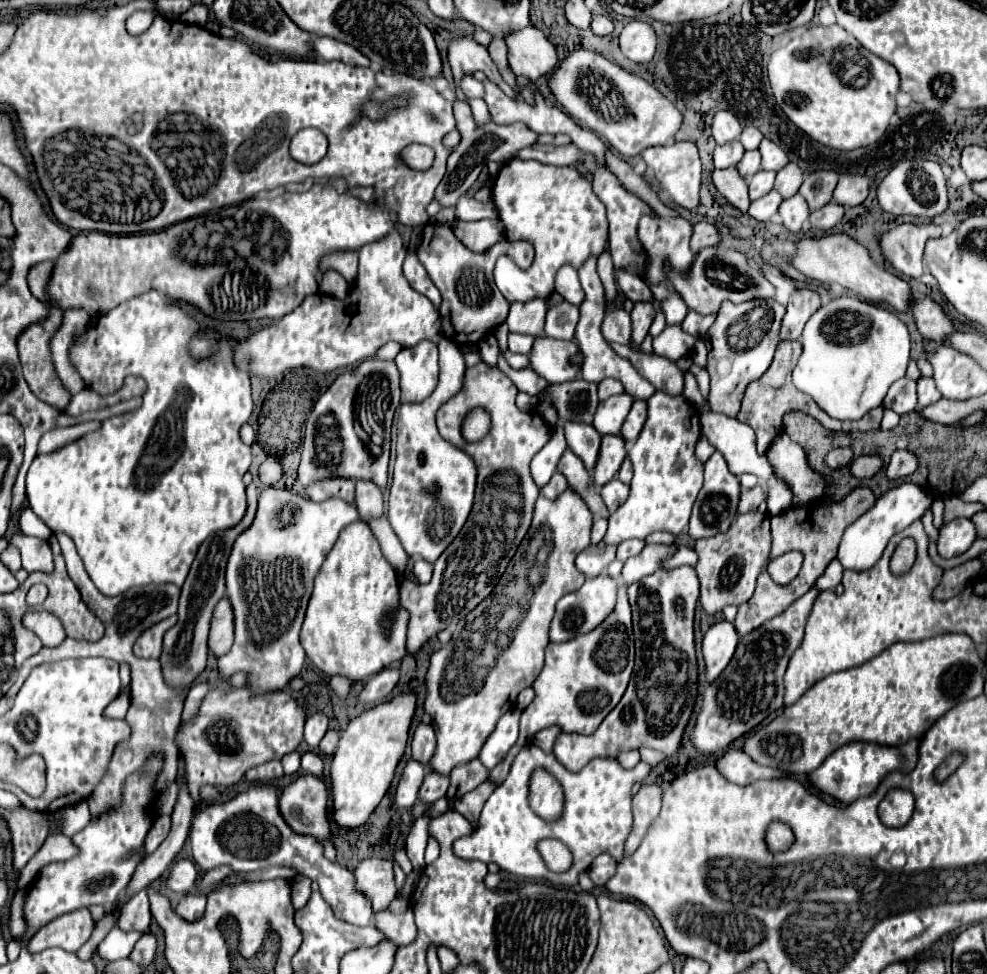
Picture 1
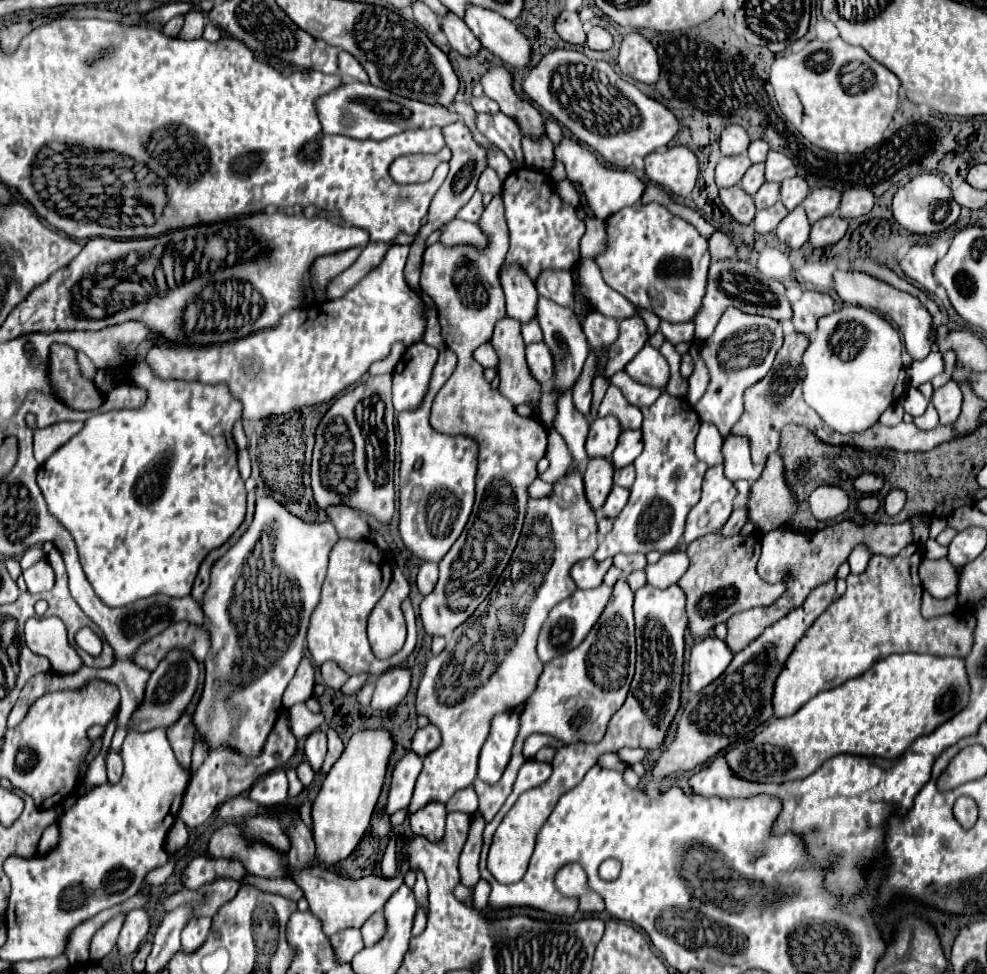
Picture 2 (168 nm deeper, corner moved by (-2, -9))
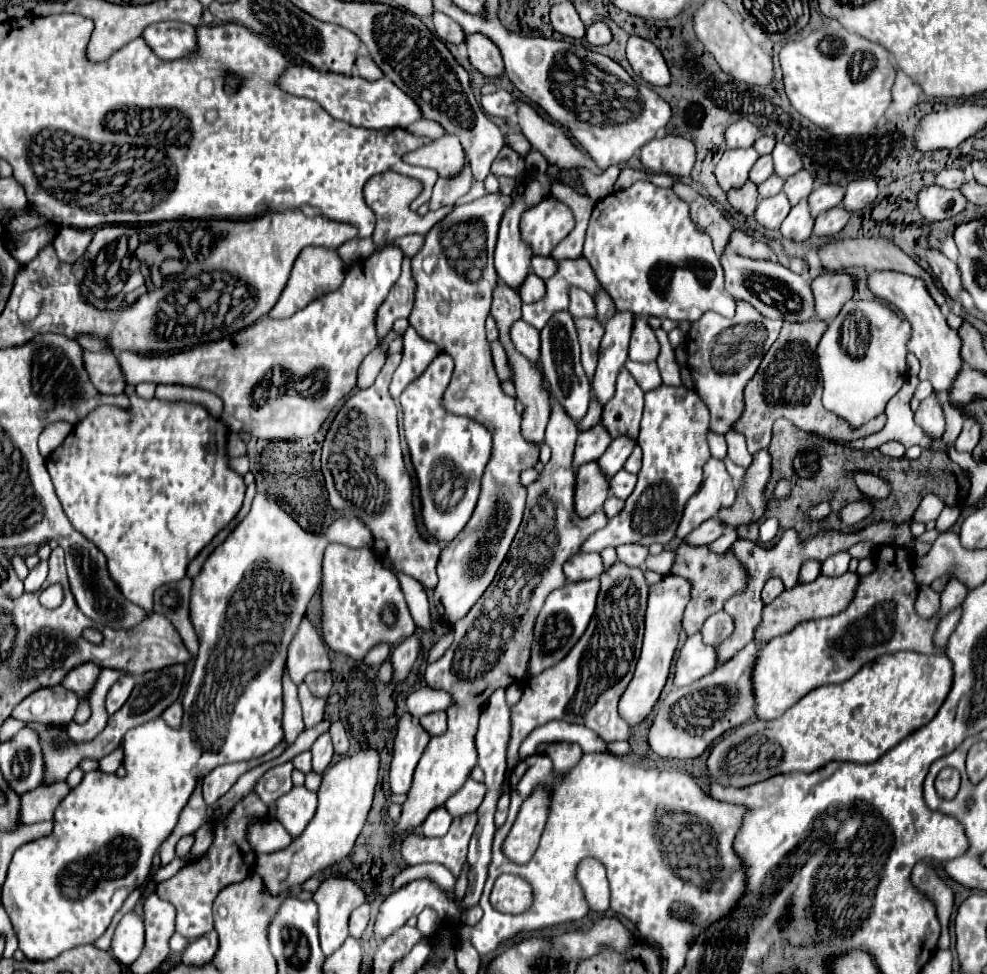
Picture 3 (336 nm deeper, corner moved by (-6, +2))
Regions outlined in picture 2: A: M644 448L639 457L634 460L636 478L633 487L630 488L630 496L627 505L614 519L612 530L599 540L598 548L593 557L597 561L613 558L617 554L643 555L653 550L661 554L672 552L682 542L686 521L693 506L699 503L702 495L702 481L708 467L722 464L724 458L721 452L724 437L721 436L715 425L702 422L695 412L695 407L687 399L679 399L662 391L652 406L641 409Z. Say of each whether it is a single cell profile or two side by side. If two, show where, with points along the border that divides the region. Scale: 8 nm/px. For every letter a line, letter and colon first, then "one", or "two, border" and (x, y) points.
A: two, border (700, 421), (699, 429), (694, 439), (694, 454), (708, 466)

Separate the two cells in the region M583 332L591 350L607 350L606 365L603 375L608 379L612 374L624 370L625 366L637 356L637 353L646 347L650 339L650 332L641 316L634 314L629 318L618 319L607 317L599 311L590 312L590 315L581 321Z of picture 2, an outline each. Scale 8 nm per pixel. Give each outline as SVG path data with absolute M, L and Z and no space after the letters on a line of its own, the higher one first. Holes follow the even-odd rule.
M599 311L590 312L581 324L591 350L607 350L620 336L620 319L607 317Z
M639 314L620 319L620 336L607 349L607 362L602 372L604 378L608 379L612 374L624 370L637 353L646 347L649 339L650 332Z

